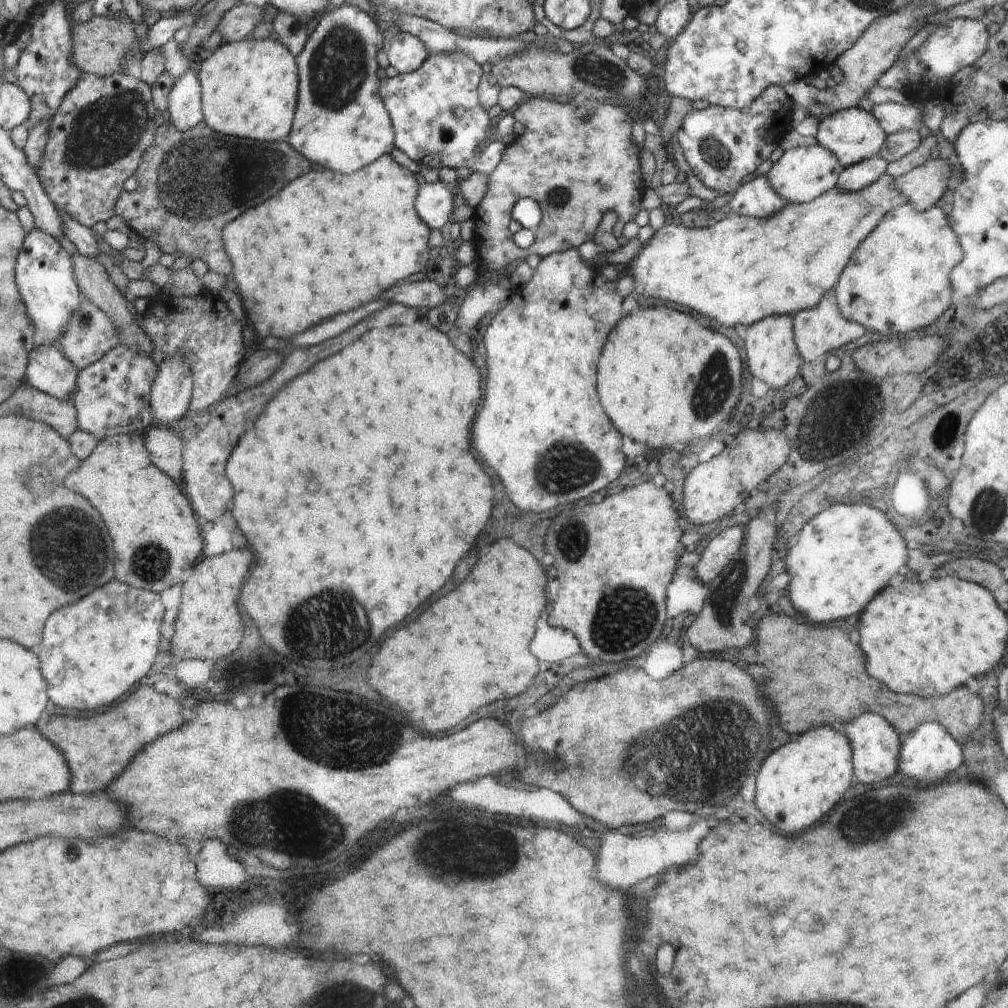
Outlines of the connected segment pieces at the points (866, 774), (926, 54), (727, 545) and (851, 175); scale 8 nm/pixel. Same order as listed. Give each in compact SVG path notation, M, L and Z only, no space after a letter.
M862 713L858 718L845 723L840 729L849 738L852 747L855 781L862 784L876 784L896 774L901 749L900 732L882 715Z
M955 18L940 23L938 29L916 50L917 57L925 68L925 75L935 83L946 82L961 68L972 66L986 52L990 38L987 26L988 23L983 19L971 18Z
M725 525L725 530L712 538L704 550L700 561L692 571L703 584L708 584L734 558L744 540L744 527Z
M878 154L844 168L837 186L849 191L863 189L876 182L886 172L887 162Z

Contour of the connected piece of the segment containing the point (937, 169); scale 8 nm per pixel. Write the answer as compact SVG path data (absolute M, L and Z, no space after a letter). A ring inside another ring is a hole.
M933 157L906 175L893 181L898 193L907 198L907 203L916 210L932 208L946 192L951 173L950 163L943 158Z

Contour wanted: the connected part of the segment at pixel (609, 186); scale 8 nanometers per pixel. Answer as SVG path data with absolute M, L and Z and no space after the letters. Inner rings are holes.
M529 97L528 101L523 104L519 104L516 110L513 112L513 117L518 122L524 125L524 133L516 138L506 146L502 158L494 171L487 176L487 191L484 198L480 201L480 204L474 208L472 219L475 222L475 235L474 244L477 246L478 260L477 262L483 263L485 268L493 276L499 276L502 274L508 274L514 267L514 265L520 261L525 261L530 254L539 254L541 257L546 257L552 253L559 253L571 248L578 248L583 242L593 241L596 228L602 220L602 216L608 210L614 210L618 218L613 228L613 235L618 239L622 234L622 229L628 222L633 221L635 216L640 212L640 200L642 200L643 194L647 193L646 186L642 180L642 174L640 173L640 161L639 161L639 148L636 146L636 142L632 139L632 117L629 114L630 109L624 108L622 105L614 106L613 104L604 103L594 99L555 99L547 97ZM522 197L532 198L536 200L540 210L542 211L542 218L538 228L535 232L535 240L528 248L520 248L518 246L508 246L508 237L510 232L508 224L512 220L511 212L514 208L514 204Z

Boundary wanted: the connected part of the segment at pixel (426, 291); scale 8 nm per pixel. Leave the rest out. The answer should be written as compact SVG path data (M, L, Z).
M431 280L400 282L392 290L384 292L386 302L404 304L407 307L426 306L432 308L446 302L444 286Z

